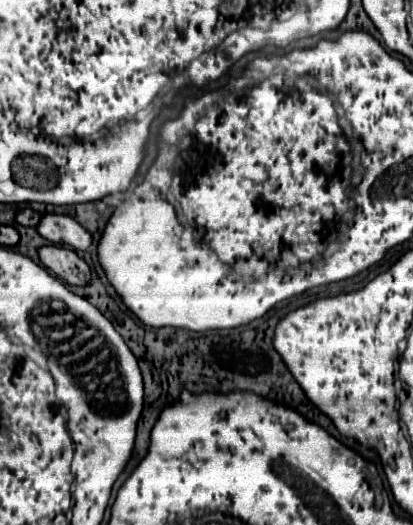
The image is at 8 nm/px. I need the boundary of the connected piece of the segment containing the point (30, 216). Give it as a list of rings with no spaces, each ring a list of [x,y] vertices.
[[[32,208],[20,210],[20,212],[16,214],[16,222],[18,222],[18,224],[24,224],[24,226],[36,226],[38,220],[40,220],[40,214],[34,212]]]

